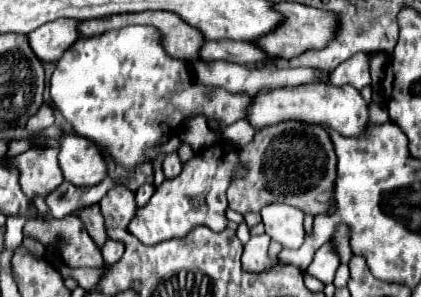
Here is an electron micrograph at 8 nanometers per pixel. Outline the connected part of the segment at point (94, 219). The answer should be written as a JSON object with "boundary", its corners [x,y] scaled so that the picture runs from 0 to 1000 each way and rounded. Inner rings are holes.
{"boundary":[[[233,690],[200,697],[200,704],[181,710],[176,724],[185,724],[185,731],[200,744],[200,758],[204,758],[204,771],[209,771],[219,811],[223,811],[233,832],[242,832],[242,825],[257,811],[252,771],[247,771],[247,731],[242,731]]]}

